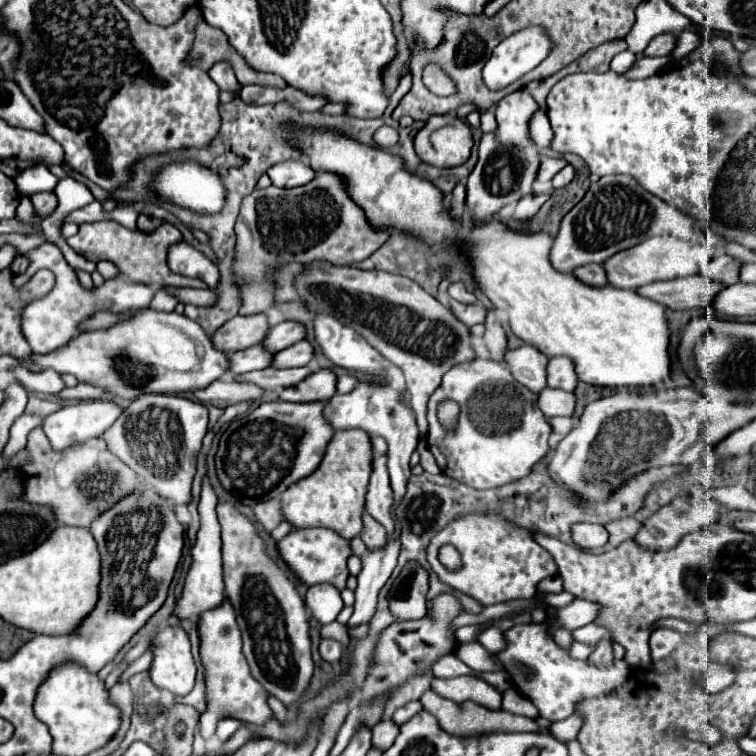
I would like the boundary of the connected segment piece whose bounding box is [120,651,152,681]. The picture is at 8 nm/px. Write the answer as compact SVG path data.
M146 651L140 659L136 659L124 673L122 673L122 677L120 677L120 681L128 681L128 677L130 675L134 675L134 673L140 673L140 671L146 671L148 669L148 665L150 665L150 661L152 661L152 653L150 651Z

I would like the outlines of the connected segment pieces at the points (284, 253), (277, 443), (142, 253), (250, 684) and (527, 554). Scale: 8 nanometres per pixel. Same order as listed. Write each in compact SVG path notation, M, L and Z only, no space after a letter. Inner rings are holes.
M316 173L316 177L294 189L280 189L270 185L268 189L256 189L242 201L242 209L236 221L236 237L238 237L238 261L236 271L244 279L244 303L240 305L240 315L256 315L264 313L272 303L272 285L266 277L268 269L286 263L310 263L316 259L326 259L336 265L360 263L378 251L390 237L390 229L376 229L368 223L366 213L348 197L348 183L338 173Z
M284 401L262 403L252 413L244 415L242 419L240 417L234 419L222 433L220 445L218 445L218 451L214 457L218 481L234 499L244 501L250 507L254 507L256 503L262 503L262 501L270 501L270 499L282 495L292 483L296 483L316 471L332 435L334 435L334 431L322 417L320 403L284 403Z
M96 221L96 223L82 223L80 231L74 237L68 237L66 241L76 253L84 255L92 263L98 263L98 261L114 263L118 267L118 271L124 277L128 277L130 281L138 281L138 283L146 283L146 285L154 285L154 287L174 287L174 289L176 287L198 287L198 289L204 289L206 283L202 279L184 277L180 273L174 273L168 267L168 247L174 245L176 241L182 241L182 239L184 239L182 233L170 223L160 225L152 233L144 233L144 231L130 231L116 221Z
M226 599L218 609L210 609L200 615L198 621L198 635L200 635L200 655L204 663L206 683L208 683L208 711L200 715L200 735L204 741L208 741L214 735L216 723L222 717L234 717L248 723L264 725L272 711L266 703L268 693L264 687L250 675L250 667L246 665L244 653L242 653L242 637L240 629L234 617L234 609L230 601Z
M492 513L464 515L454 519L430 541L428 563L444 583L448 583L452 589L472 595L484 605L494 605L510 599L530 599L534 597L538 581L556 575L552 555L542 549L534 539L530 539L530 533L526 529L520 529ZM442 545L454 545L458 549L462 559L460 569L450 571L440 563L438 551Z

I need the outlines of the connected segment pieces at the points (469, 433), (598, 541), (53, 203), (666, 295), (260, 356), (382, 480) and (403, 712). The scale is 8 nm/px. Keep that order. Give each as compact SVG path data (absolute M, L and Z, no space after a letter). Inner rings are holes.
M472 359L462 365L454 365L438 385L438 389L430 395L428 399L428 449L434 453L438 467L442 473L450 475L452 479L458 479L460 483L466 483L476 489L490 489L490 487L500 487L510 481L516 481L530 473L530 469L548 453L548 439L550 439L550 425L544 417L544 413L536 405L536 395L530 393L526 387L518 385L518 381L512 379L508 367L498 361L490 359ZM442 399L454 399L460 403L462 415L458 421L458 427L452 435L446 435L442 429L434 429L436 421L436 405Z
M574 523L572 541L582 549L598 549L606 545L608 531L602 525L594 525L594 523Z
M34 193L30 199L34 203L34 209L44 217L50 215L58 207L58 199L54 193Z
M696 275L696 277L682 277L682 279L642 285L636 289L636 293L652 301L658 301L668 309L684 311L684 309L698 309L712 303L712 297L720 289L724 289L724 285L714 285L714 281L706 281Z
M258 345L248 347L244 351L232 353L230 355L230 375L244 375L256 369L266 369L270 365L270 353L262 353L262 349L258 349Z
M386 455L374 457L372 461L372 477L368 485L366 505L368 511L386 527L386 533L390 535L394 529L392 517L390 517L390 505L392 505L392 489L388 481L388 469L386 469Z
M410 701L410 703L406 703L404 707L400 707L400 709L394 713L392 719L394 719L396 725L402 725L402 723L410 721L420 709L422 709L422 703L420 703L420 701Z

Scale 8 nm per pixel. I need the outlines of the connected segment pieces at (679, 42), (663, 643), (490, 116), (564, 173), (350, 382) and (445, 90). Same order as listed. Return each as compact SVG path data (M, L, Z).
M686 29L684 33L676 35L676 47L674 47L674 51L670 55L672 55L672 59L682 59L684 55L692 53L694 49L698 49L700 43L702 43L702 37L698 33Z
M670 627L656 629L650 635L650 657L652 657L652 661L660 661L660 659L668 657L680 641L682 641L682 635L678 631L674 631Z
M494 109L482 113L480 123L479 130L481 128L483 133L495 131L497 129L497 122L495 119Z
M566 165L564 169L560 169L560 171L554 175L552 185L554 185L556 189L560 189L560 187L568 185L568 183L572 181L572 177L574 177L574 167L572 167L572 165Z
M350 373L340 375L338 381L336 381L336 393L348 393L348 391L352 391L352 389L356 387L356 383L358 383L358 381L356 381Z
M438 65L424 67L424 85L436 95L452 95L456 91L450 77Z

